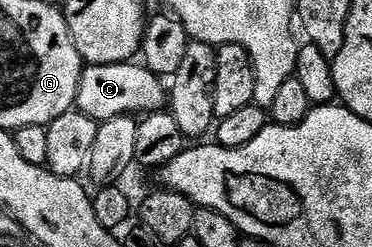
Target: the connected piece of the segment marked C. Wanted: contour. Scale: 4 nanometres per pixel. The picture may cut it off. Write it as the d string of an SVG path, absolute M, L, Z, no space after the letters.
M145 64L86 65L82 70L76 109L96 122L101 123L127 115L157 113L165 110L167 105L168 89L163 78L146 68Z

